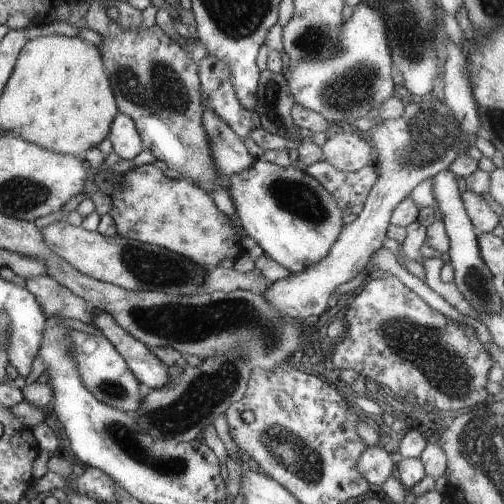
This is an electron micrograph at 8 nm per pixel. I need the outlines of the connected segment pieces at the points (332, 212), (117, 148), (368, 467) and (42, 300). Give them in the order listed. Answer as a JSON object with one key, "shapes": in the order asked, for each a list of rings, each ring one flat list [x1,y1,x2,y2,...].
{"shapes":[[[261,158,254,159,250,168,234,173,228,180,227,192,234,205,239,226,245,230,247,236,252,237,262,247,264,254,289,268,292,275,319,263,329,255,330,247,336,242,344,226,344,213,340,210,337,200,320,181,302,169,291,165,281,167]],[[120,112,110,125,108,140,112,143,113,151,124,160,132,160,146,149,134,121]],[[366,446,357,462,358,472,370,483,382,486,390,476,396,476,396,463,388,446]],[[48,275,28,279,26,288,36,297,42,312,47,316,46,320,76,318,86,325,93,325,96,309,56,279]]]}

